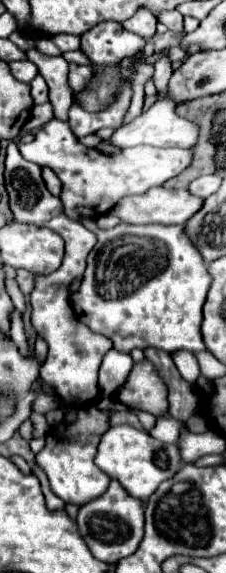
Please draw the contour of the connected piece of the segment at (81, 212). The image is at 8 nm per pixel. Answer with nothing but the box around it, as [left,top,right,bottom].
[19,119,193,221]

